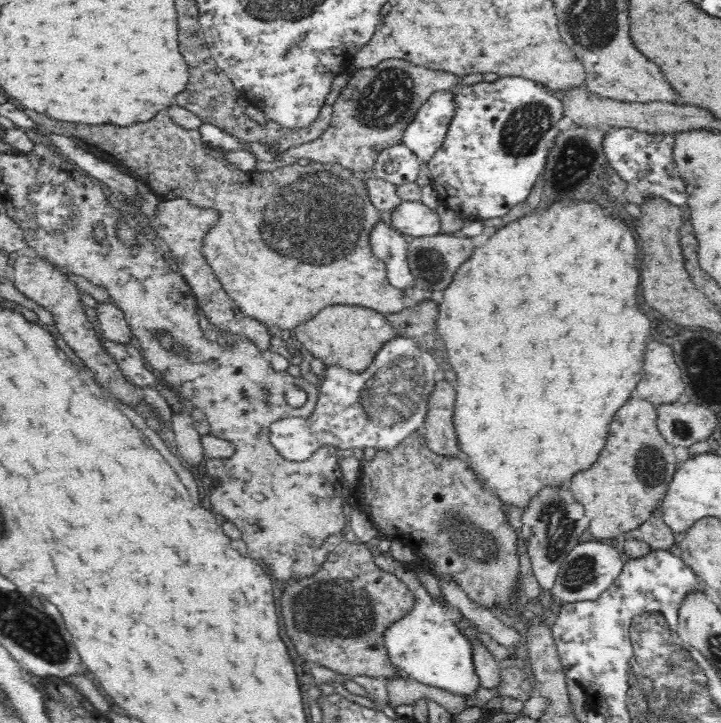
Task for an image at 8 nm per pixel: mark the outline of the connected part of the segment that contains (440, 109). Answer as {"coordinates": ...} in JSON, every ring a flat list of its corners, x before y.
{"coordinates":[[452,88,432,91,403,134,403,143,425,163,440,148,449,131,456,114,457,90]]}

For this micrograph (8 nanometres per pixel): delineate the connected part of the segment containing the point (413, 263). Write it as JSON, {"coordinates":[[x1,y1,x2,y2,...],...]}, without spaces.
{"coordinates":[[440,232,427,237,409,238,407,261,418,287,432,292,444,291,452,280,456,266,460,266,460,262,464,262,464,258,468,258,472,250,474,244,470,237]]}

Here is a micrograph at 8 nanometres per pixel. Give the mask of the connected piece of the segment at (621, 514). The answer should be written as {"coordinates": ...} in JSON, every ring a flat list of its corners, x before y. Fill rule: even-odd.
{"coordinates":[[635,395,634,398,628,398,626,404,620,406,616,410,616,414,612,416,612,422,610,422,608,434,606,434,606,444,600,450,598,460,590,468,578,470,572,476,570,488,572,488,571,491,576,500,584,504,584,508,586,508,586,516,590,518,588,529,592,536,597,538,621,537,622,532,640,526,656,507,658,498,663,498,668,483,676,472,678,463,674,455,675,446,672,446,658,430,657,414,658,406,654,403]]}

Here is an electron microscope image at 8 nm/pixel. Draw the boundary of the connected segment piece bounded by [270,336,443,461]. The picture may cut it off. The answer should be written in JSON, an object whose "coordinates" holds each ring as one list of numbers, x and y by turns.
{"coordinates":[[396,336,378,350,373,362,364,370,354,371,351,367,340,366,338,363,325,364,312,414,276,422,270,430,272,444,280,454,294,461,306,460,316,452,330,450,341,455,350,455,353,450,364,448,386,452,394,450,425,424,429,397,439,377,442,363,438,349,428,341]]}

